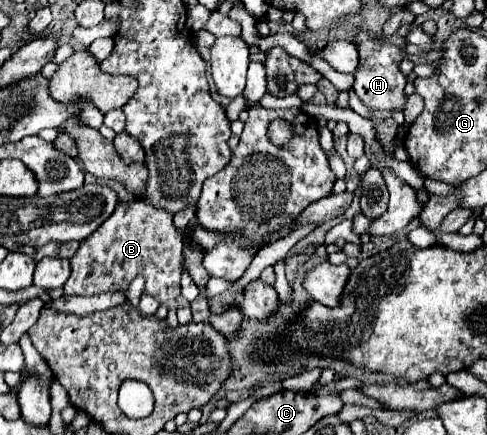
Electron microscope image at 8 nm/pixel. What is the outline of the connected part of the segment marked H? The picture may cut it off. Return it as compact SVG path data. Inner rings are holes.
M357 33L357 43L359 43L359 59L361 59L359 73L355 73L355 83L353 83L357 97L371 111L403 109L405 99L407 99L403 93L407 77L399 71L399 61L403 59L401 51L391 43L385 43L381 39L373 39L369 33Z

